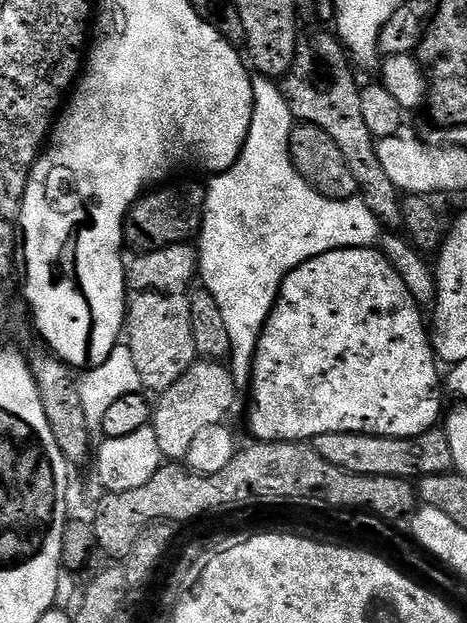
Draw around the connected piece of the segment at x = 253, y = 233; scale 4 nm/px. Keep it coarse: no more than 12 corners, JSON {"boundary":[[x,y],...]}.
{"boundary":[[252,79],[232,168],[206,185],[197,276],[239,390],[297,266],[370,248],[363,200],[297,174],[282,87]]}

